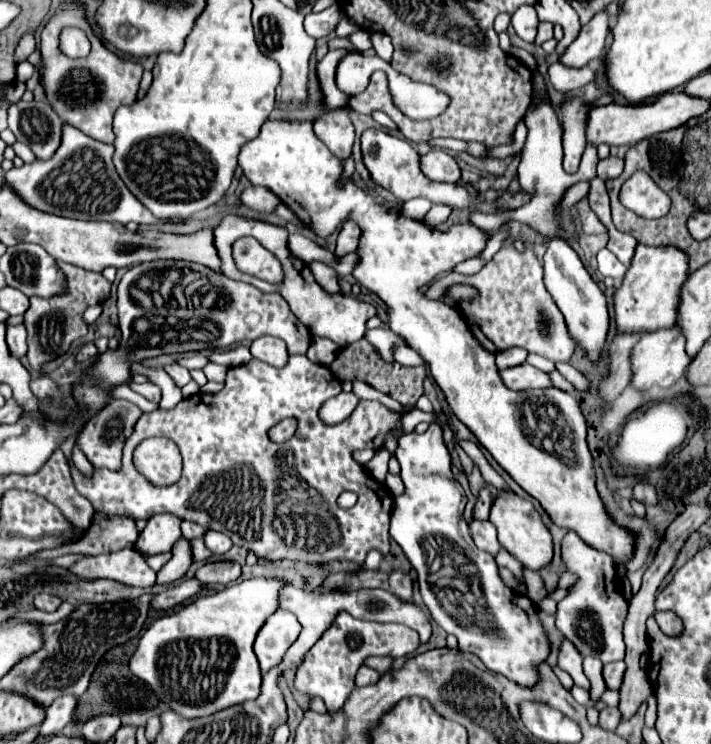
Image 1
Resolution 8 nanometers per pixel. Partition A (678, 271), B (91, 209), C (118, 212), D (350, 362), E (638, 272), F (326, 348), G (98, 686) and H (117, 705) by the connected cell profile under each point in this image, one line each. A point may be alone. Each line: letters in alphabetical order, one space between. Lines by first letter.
A E
B C
D
F
G H

